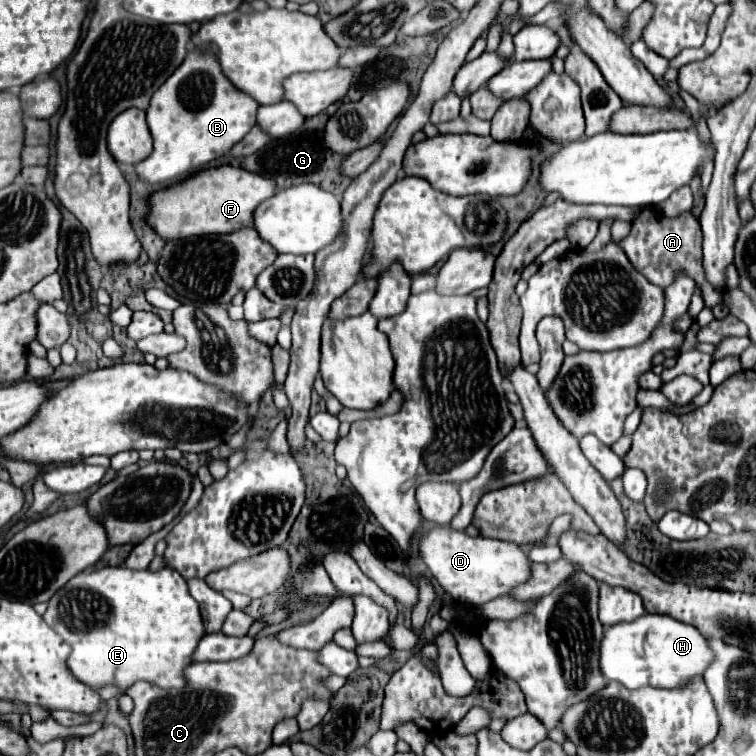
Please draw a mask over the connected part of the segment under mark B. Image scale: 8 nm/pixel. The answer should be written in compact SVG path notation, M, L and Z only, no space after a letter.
M190 50L184 62L180 64L180 68L176 68L176 72L158 88L158 92L150 100L150 106L146 110L146 120L148 120L150 134L154 138L154 150L146 160L134 166L136 176L150 184L162 184L186 176L190 168L198 170L206 166L208 162L220 158L226 150L230 150L238 140L242 140L252 130L256 108L258 104L250 96L244 96L244 92L236 90L226 80L212 52L202 54L198 50Z

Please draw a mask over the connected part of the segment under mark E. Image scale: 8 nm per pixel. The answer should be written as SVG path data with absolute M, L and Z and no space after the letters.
M106 566L100 570L84 570L60 588L48 602L44 620L72 648L68 656L70 672L86 686L118 684L122 690L136 680L148 680L160 688L182 688L184 668L192 662L190 656L204 636L202 618L196 600L188 594L186 580L172 568L162 570L130 570L126 566Z

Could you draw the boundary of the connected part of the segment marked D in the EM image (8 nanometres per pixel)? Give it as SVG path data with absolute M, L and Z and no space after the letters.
M434 526L428 530L418 540L418 554L442 590L448 592L456 602L468 606L480 606L504 596L510 592L510 588L514 588L514 584L522 584L522 580L530 576L530 562L520 546L484 536L468 536L464 530L454 530L450 526Z

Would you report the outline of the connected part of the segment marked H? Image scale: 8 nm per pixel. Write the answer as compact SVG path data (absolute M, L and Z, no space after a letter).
M644 614L634 622L620 622L604 628L604 638L600 642L600 672L606 680L616 680L628 690L652 686L652 688L678 688L686 684L692 676L702 676L706 664L710 664L712 652L706 648L706 638L690 624L678 622L664 614Z

